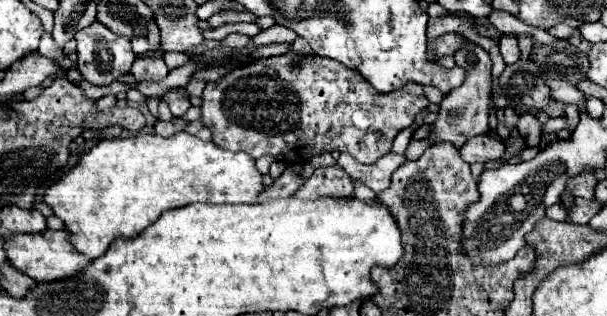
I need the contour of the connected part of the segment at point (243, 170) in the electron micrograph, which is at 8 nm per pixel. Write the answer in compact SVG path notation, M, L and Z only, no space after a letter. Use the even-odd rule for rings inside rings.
M186 130L164 138L158 134L136 134L128 138L106 138L82 156L76 168L72 168L60 182L46 190L44 202L64 220L66 230L72 234L72 244L88 258L102 256L116 238L136 238L150 224L154 224L162 212L182 208L192 202L208 204L252 204L264 192L264 176L256 168L254 158L248 152L230 152L218 144L202 142L198 136Z

